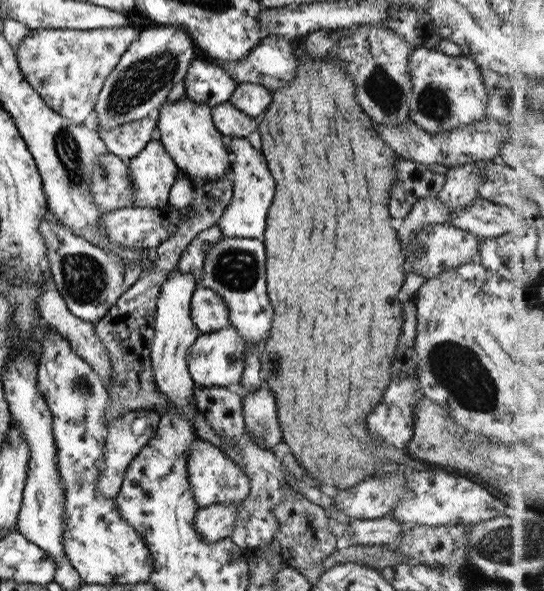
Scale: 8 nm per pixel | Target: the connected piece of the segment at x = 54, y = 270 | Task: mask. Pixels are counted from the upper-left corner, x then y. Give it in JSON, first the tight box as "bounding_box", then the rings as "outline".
{"bounding_box":[39,210,124,323],"outline":[[[48,210],[40,219],[39,229],[48,251],[52,282],[57,292],[61,293],[61,300],[65,302],[69,314],[91,323],[103,318],[124,293],[121,291],[124,263],[116,255],[105,253],[102,249],[70,233],[69,229]]]}

